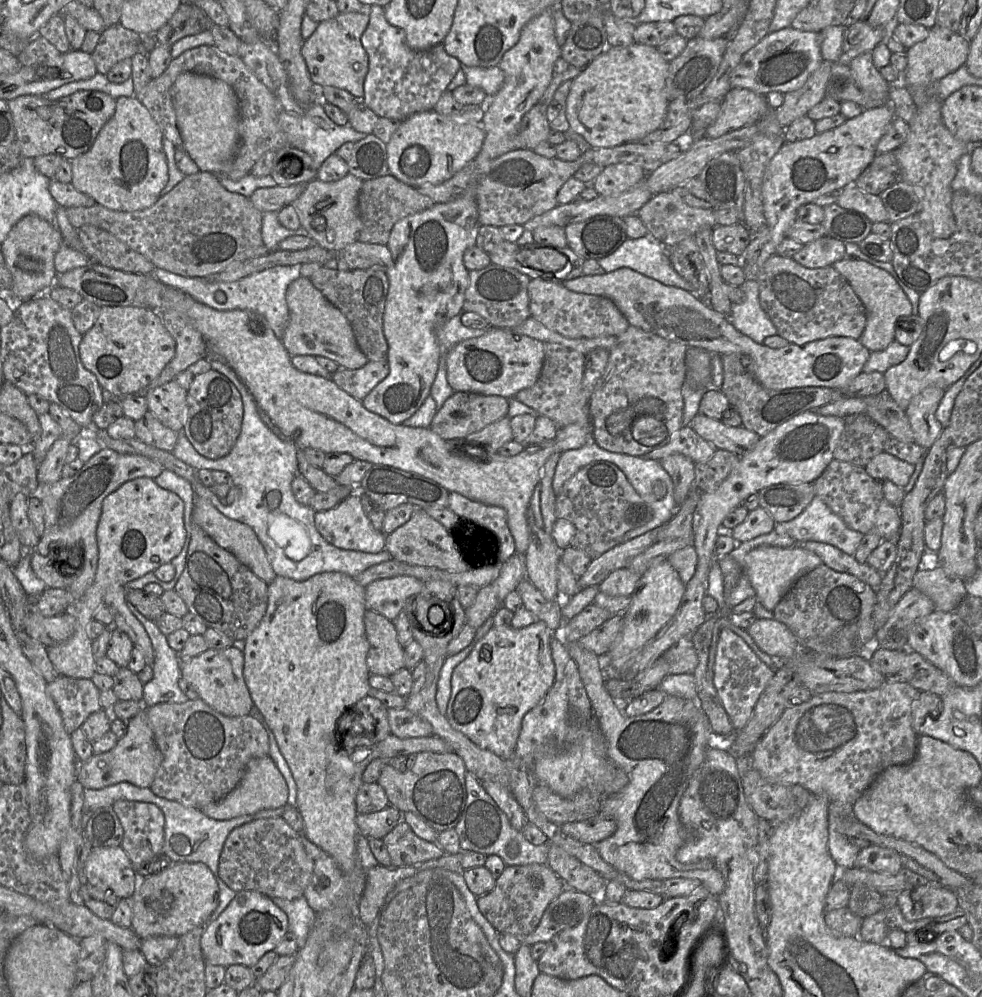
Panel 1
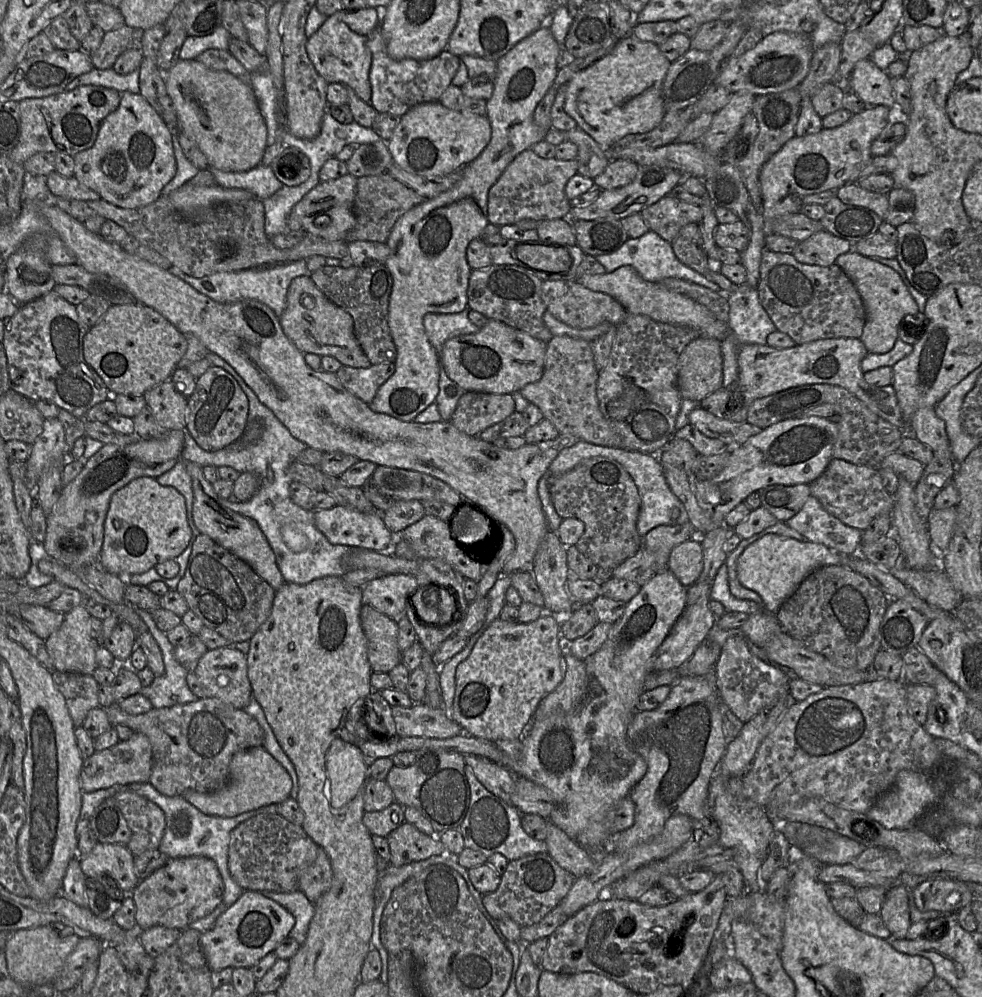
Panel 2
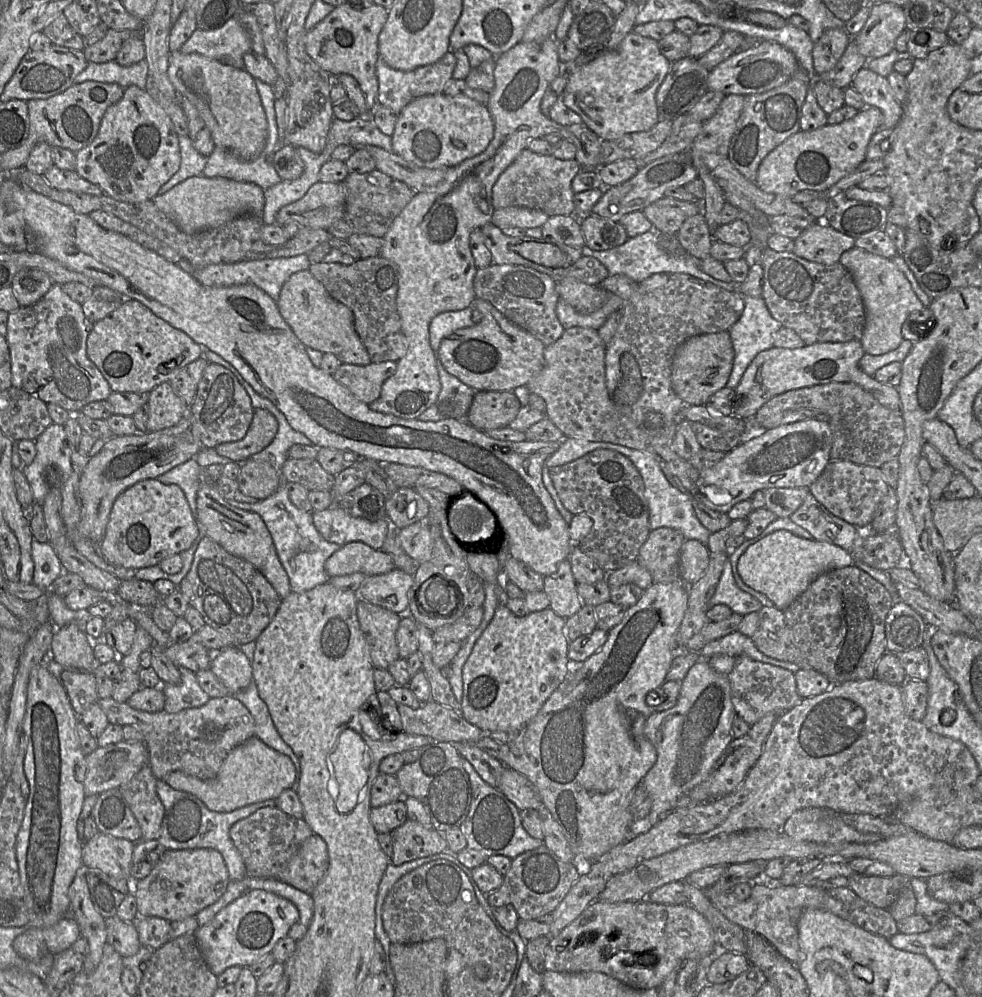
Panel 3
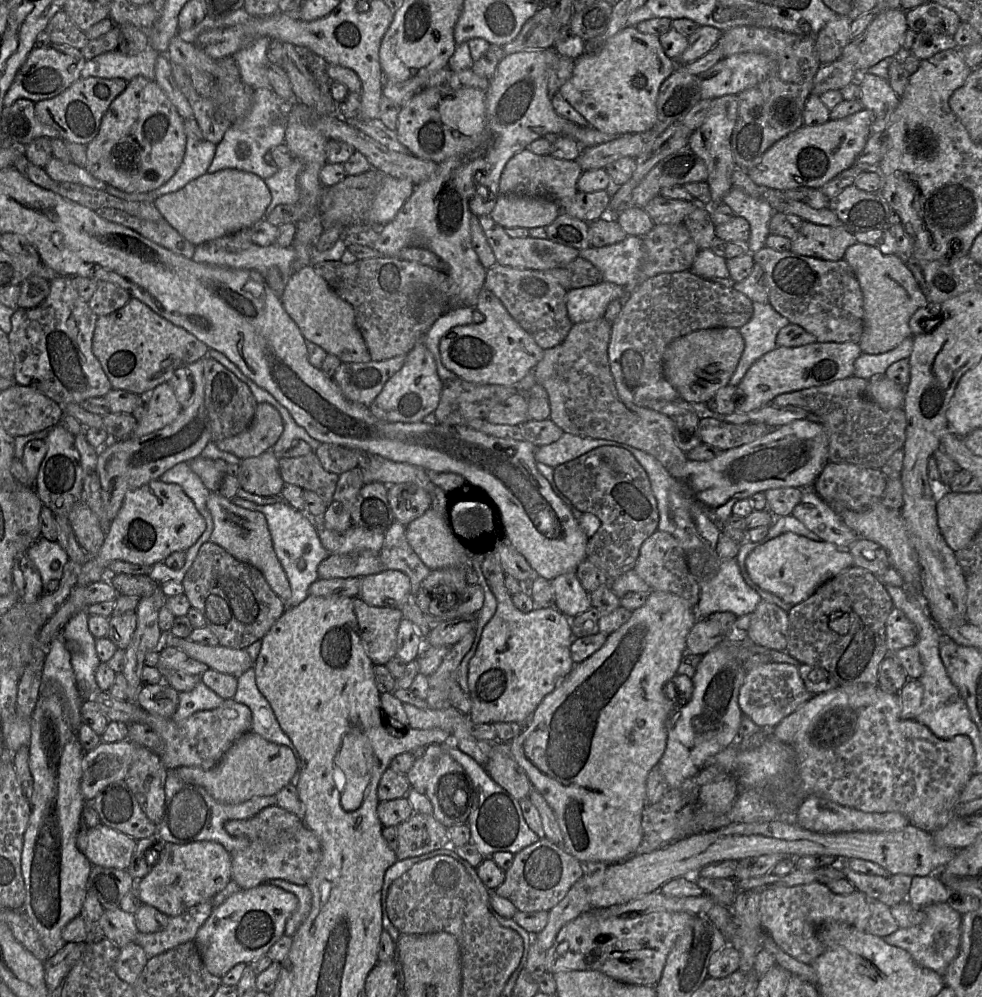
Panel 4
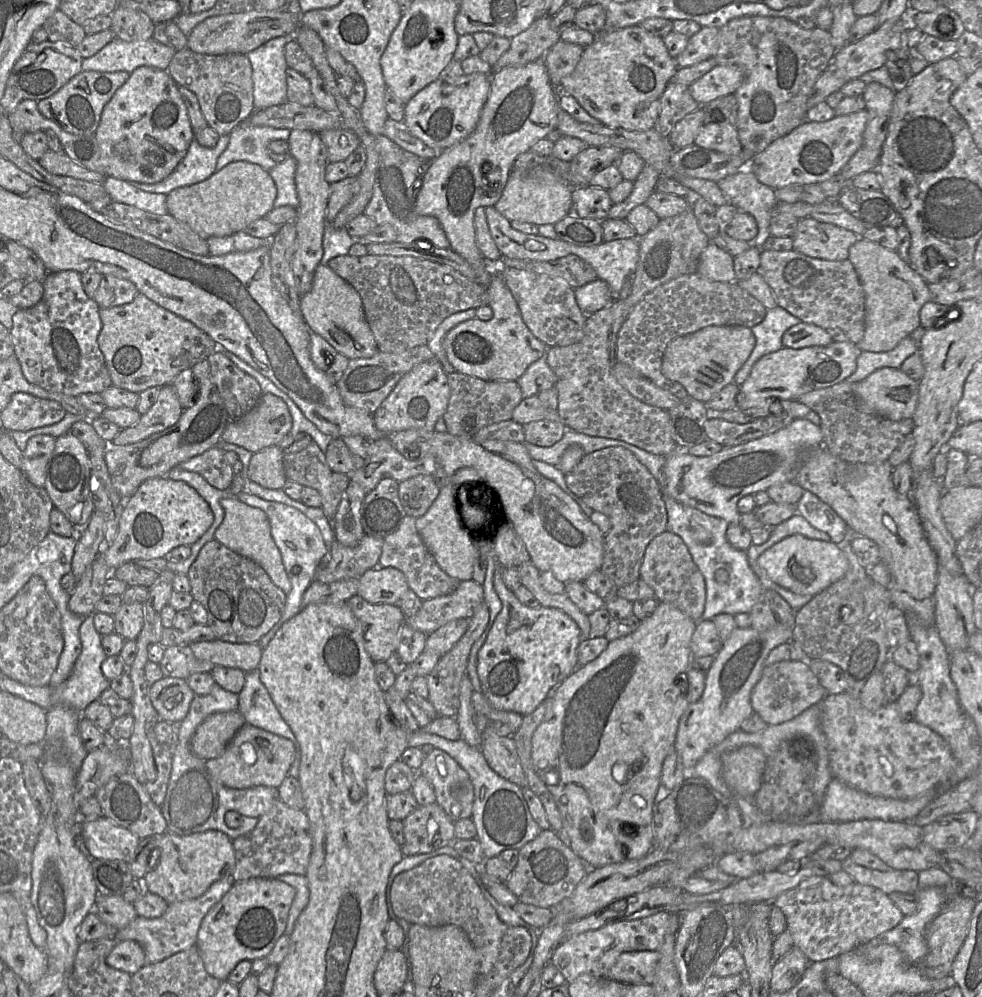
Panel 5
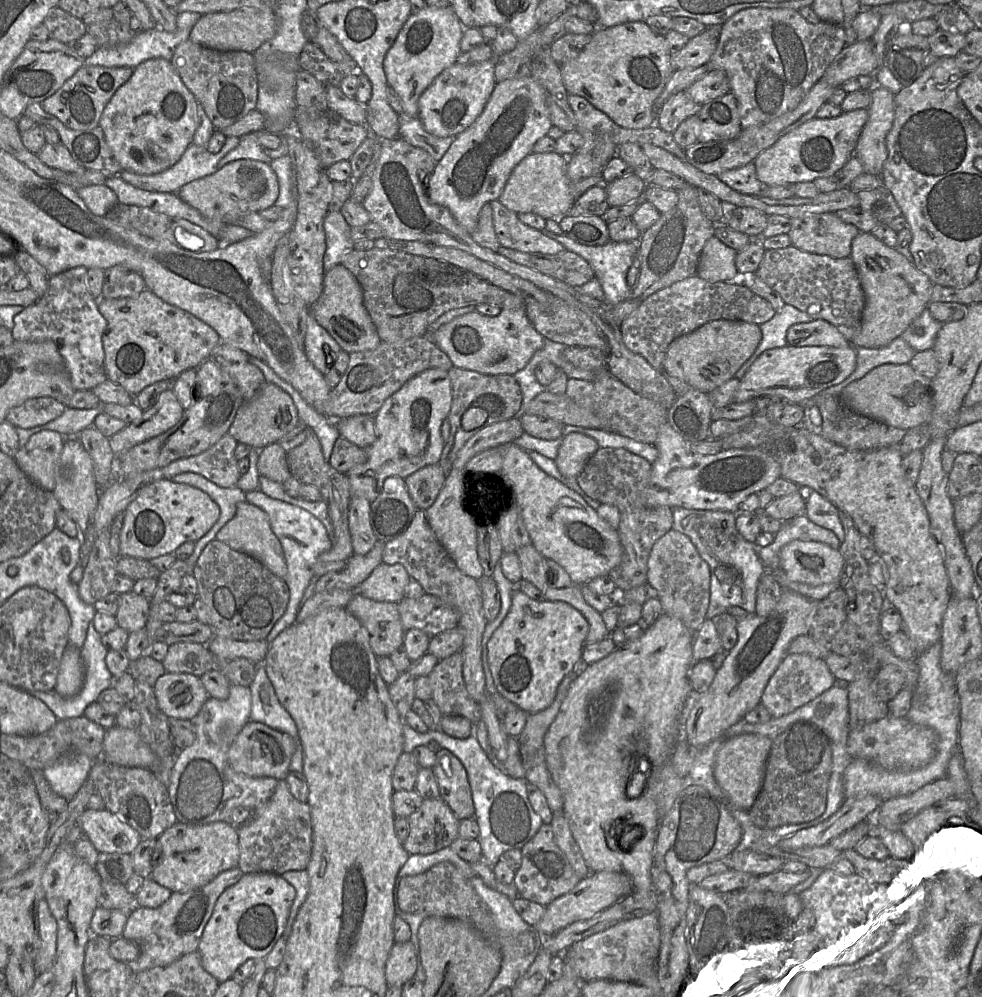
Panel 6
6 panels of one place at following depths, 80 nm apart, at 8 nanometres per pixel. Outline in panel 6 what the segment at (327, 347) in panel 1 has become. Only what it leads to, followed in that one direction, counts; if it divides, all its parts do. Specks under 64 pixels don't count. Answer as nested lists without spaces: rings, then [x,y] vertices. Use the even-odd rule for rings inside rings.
[[[340,264],[324,274],[322,293],[309,307],[309,311],[318,324],[327,330],[339,346],[349,354],[373,350],[381,342],[377,329],[364,306],[363,290],[359,282],[346,267]]]

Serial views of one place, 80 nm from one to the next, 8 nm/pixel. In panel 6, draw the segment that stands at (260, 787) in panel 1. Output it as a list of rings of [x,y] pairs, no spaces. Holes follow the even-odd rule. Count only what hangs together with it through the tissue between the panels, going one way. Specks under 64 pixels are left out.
[[[249,721],[231,744],[227,759],[231,768],[237,773],[255,778],[270,777],[282,780],[289,772],[294,751],[295,743],[289,735],[274,730],[265,724]]]

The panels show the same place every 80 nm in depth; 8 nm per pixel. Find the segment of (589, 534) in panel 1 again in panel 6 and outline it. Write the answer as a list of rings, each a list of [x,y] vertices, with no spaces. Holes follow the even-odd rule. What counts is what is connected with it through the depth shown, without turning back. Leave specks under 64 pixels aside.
[[[599,448],[587,461],[582,472],[575,479],[582,491],[590,498],[601,504],[616,506],[621,513],[617,532],[622,546],[622,559],[608,577],[615,583],[617,592],[638,587],[647,583],[648,559],[655,542],[672,529],[672,508],[667,506],[647,507],[643,505],[643,493],[651,478],[651,463],[641,456],[631,453],[624,448]]]

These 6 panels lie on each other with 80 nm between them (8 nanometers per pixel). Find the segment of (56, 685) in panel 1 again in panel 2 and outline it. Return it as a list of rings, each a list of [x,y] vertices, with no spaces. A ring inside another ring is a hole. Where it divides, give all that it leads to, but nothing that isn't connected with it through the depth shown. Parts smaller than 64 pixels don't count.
[[[55,671],[52,676],[55,687],[65,698],[73,725],[82,726],[88,712],[100,706],[99,684],[93,675]]]

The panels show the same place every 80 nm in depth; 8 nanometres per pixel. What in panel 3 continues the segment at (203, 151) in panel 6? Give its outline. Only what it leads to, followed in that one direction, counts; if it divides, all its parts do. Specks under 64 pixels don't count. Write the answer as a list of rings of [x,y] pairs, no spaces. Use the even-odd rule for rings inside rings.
[[[178,135],[180,166],[178,171],[159,189],[157,195],[163,195],[184,180],[202,175],[208,157],[200,154],[187,135]]]

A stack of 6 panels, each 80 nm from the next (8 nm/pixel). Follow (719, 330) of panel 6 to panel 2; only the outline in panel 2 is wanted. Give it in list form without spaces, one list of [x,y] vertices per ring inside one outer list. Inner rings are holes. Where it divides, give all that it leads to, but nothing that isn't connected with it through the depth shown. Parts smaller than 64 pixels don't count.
[[[697,338],[681,352],[677,362],[678,389],[682,399],[701,402],[723,387],[721,341]]]

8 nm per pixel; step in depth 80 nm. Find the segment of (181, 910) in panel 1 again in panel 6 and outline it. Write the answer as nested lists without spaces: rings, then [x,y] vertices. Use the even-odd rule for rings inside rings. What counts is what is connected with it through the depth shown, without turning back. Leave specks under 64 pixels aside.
[[[217,821],[199,826],[174,822],[157,840],[158,852],[150,878],[171,892],[184,893],[198,889],[221,872],[238,865],[237,826],[227,822]]]

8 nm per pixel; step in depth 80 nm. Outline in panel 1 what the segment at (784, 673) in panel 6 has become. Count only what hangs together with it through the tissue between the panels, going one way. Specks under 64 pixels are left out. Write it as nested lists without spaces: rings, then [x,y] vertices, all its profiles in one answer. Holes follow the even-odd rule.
[[[729,629],[720,631],[713,681],[735,731],[740,731],[745,727],[756,703],[774,674],[775,670],[763,663],[735,633]]]

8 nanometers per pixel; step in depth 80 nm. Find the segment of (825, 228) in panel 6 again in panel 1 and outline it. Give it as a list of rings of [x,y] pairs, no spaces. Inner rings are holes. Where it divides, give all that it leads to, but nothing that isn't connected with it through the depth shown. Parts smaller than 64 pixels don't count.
[[[827,235],[807,243],[792,256],[800,265],[809,268],[832,266],[846,257],[845,243]]]

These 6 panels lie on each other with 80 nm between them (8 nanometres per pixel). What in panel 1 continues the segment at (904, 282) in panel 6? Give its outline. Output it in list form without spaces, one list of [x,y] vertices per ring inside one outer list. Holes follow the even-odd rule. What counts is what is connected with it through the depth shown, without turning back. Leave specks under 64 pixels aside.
[[[845,257],[832,265],[851,285],[866,310],[866,325],[860,338],[863,346],[870,352],[881,351],[895,340],[896,322],[899,318],[912,315],[912,304],[887,271],[866,261]]]

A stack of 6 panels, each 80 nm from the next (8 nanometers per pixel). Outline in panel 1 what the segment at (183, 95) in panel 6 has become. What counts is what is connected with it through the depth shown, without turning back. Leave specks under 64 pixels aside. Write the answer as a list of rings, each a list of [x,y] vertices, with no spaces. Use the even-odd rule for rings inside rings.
[[[120,96],[115,113],[98,133],[92,147],[71,160],[75,189],[115,211],[132,212],[151,207],[168,182],[163,133],[147,108],[136,98]]]

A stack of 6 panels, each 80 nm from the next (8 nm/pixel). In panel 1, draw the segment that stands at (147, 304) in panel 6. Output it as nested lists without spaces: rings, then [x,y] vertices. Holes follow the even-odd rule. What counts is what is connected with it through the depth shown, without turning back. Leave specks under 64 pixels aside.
[[[101,307],[92,326],[82,337],[79,355],[83,366],[95,375],[107,397],[121,399],[142,394],[174,357],[176,343],[165,328],[160,313],[140,307]]]

